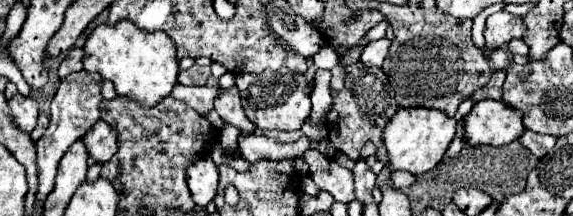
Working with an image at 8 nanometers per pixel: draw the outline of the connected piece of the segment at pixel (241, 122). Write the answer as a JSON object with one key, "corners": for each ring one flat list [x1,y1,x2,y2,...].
{"corners":[[235,86,221,92,221,96,215,100,215,110,225,122,233,124,235,128,239,128,245,134,253,134,257,130,257,126,247,120,241,108,241,102,239,102,239,90]]}

